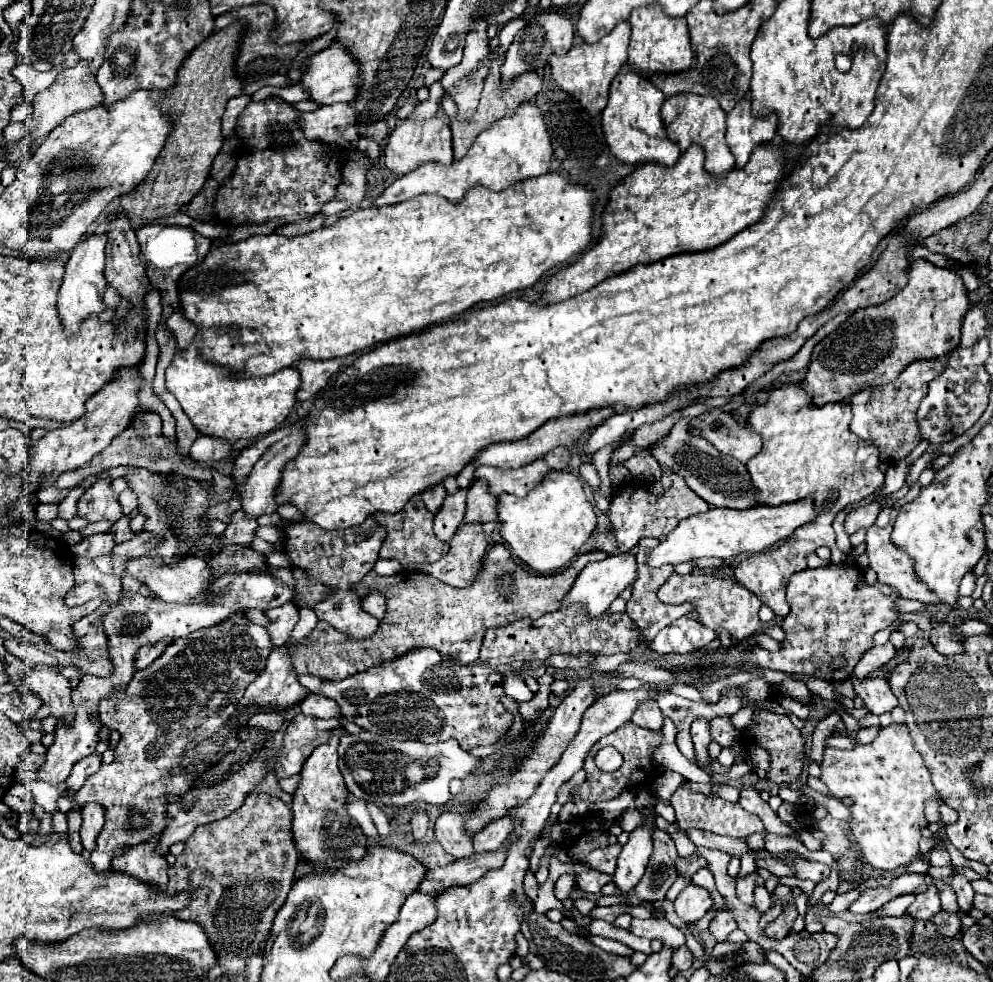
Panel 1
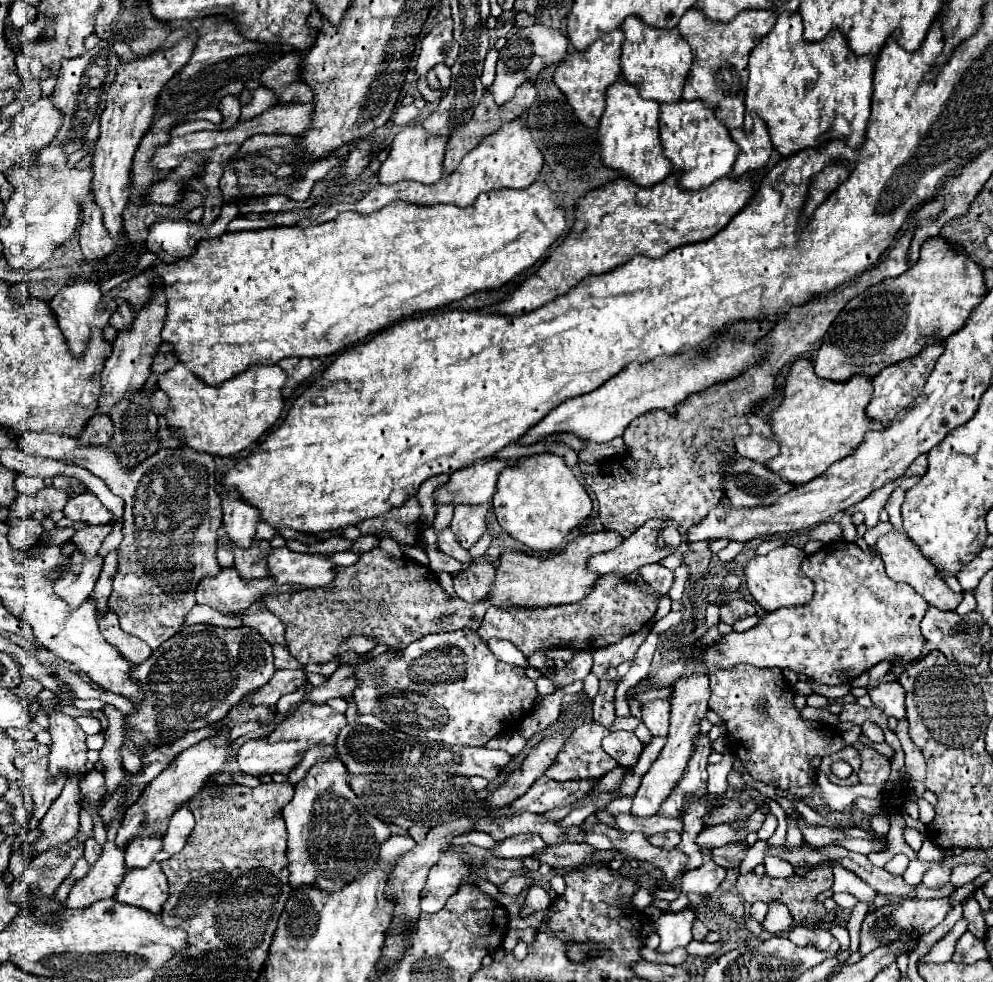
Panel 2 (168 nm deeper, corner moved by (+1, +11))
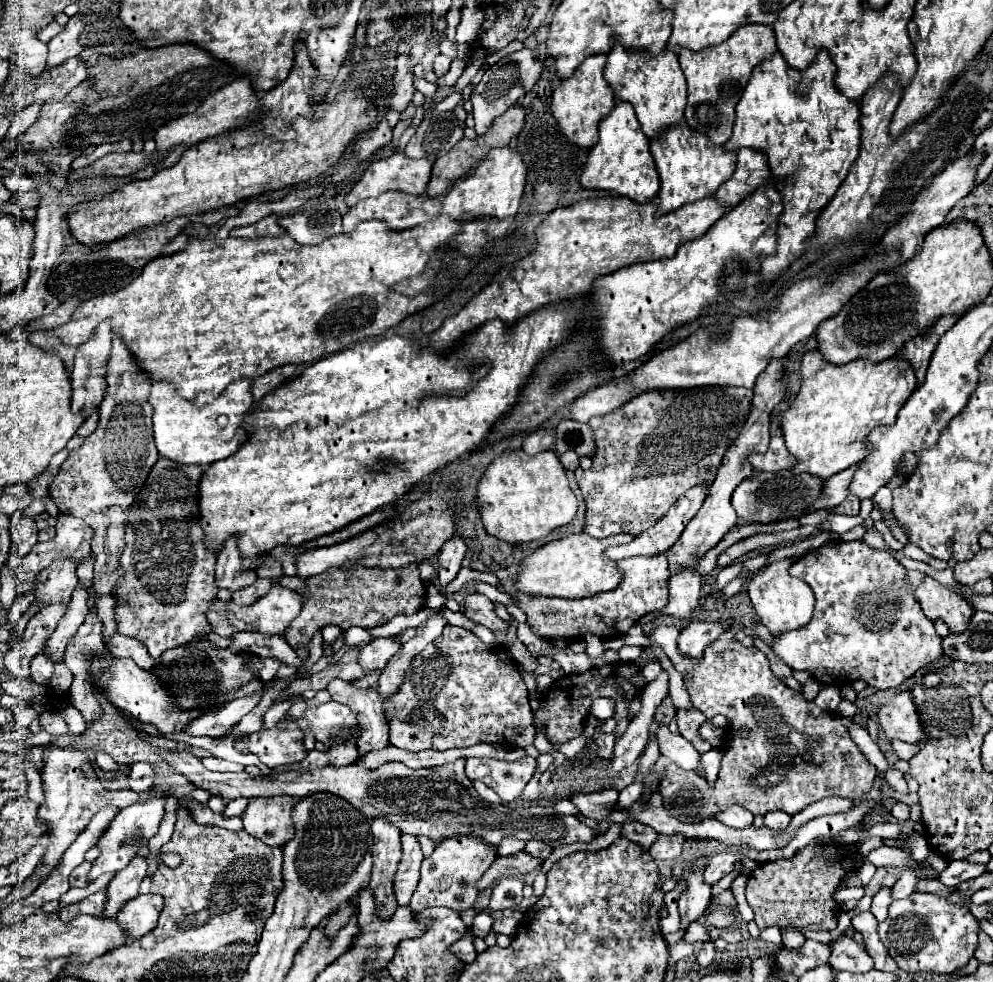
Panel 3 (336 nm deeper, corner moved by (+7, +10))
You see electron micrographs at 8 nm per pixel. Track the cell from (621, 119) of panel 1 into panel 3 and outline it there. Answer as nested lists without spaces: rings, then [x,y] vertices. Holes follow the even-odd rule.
[[[617,102],[607,118],[599,124],[599,142],[589,150],[581,186],[587,190],[607,190],[613,196],[625,196],[633,202],[651,202],[659,192],[659,176],[649,150],[649,138],[643,134],[633,108],[627,102]]]

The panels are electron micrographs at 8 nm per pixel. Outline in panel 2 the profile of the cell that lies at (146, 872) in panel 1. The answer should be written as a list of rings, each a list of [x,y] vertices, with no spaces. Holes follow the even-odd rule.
[[[157,861],[149,863],[147,867],[127,869],[115,895],[117,901],[143,907],[153,913],[161,911],[161,905],[165,903],[167,897],[169,897],[167,877],[161,869],[161,863]]]

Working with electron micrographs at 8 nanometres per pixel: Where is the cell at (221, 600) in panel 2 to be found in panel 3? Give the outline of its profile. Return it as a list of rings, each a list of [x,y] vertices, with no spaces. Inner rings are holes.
[[[273,586],[269,590],[269,594],[265,598],[261,598],[259,602],[255,602],[249,608],[237,606],[235,602],[213,602],[213,610],[209,610],[209,624],[213,628],[215,634],[219,636],[233,636],[235,632],[263,632],[263,634],[285,634],[285,630],[289,628],[289,624],[293,622],[293,618],[297,618],[297,614],[301,612],[303,606],[303,596],[283,588],[283,586]]]

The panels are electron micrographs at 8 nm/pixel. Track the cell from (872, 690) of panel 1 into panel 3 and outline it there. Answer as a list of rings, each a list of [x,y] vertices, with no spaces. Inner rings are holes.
[[[909,692],[895,694],[893,700],[879,712],[881,728],[889,740],[903,740],[909,744],[925,742],[925,728],[921,726],[917,706]]]

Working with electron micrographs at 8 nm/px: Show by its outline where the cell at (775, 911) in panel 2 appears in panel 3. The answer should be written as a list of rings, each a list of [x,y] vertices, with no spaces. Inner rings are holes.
[[[783,930],[783,944],[787,950],[799,950],[805,944],[805,936],[799,932],[793,932],[793,930],[789,930],[789,932]]]

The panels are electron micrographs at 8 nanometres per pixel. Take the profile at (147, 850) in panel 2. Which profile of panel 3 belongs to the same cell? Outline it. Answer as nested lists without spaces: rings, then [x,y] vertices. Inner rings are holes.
[[[135,856],[133,862],[121,872],[115,874],[111,884],[107,886],[107,904],[103,910],[105,918],[115,918],[117,912],[133,898],[139,896],[139,884],[145,878],[147,872],[147,862],[145,858]]]

